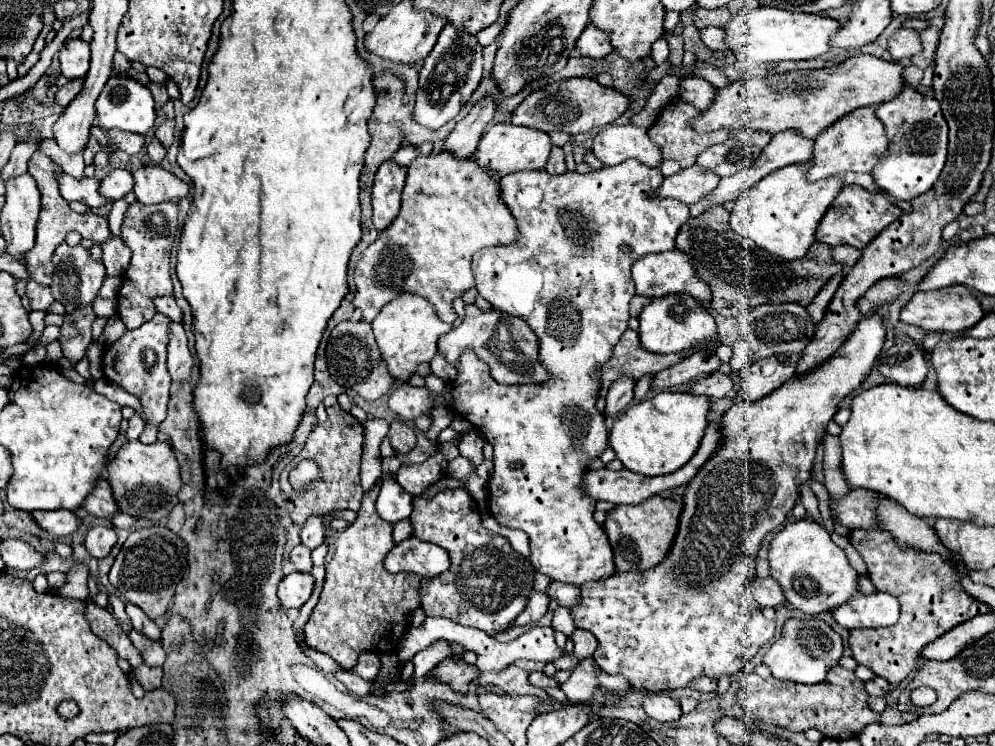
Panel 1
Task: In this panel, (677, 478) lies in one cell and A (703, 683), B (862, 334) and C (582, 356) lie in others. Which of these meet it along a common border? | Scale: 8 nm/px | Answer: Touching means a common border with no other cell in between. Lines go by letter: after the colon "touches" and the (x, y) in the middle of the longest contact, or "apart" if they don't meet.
A: apart
B: touches (711, 454)
C: touches (582, 489)

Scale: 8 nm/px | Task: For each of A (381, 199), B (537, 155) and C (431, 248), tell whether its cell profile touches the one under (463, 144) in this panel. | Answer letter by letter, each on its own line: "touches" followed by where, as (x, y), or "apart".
A: apart
B: touches (481, 136)
C: touches (455, 155)

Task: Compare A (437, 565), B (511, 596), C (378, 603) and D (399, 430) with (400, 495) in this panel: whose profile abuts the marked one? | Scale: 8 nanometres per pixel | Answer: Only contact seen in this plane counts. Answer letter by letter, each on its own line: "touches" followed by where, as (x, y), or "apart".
A: apart
B: touches (412, 506)
C: touches (376, 499)
D: apart

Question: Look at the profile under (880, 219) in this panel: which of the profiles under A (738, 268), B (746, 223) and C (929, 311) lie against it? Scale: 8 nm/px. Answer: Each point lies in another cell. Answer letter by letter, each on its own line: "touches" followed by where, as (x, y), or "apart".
A: touches (824, 242)
B: touches (826, 211)
C: apart

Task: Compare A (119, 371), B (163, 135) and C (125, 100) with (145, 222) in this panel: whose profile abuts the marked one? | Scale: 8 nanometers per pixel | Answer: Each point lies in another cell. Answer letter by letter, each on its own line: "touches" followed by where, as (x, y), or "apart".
A: touches (142, 323)
B: apart
C: apart

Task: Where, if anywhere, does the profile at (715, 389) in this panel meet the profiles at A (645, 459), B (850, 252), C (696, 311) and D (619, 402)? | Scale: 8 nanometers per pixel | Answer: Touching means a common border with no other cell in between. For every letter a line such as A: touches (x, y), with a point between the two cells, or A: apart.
A: touches (699, 394)
B: apart
C: apart
D: apart

